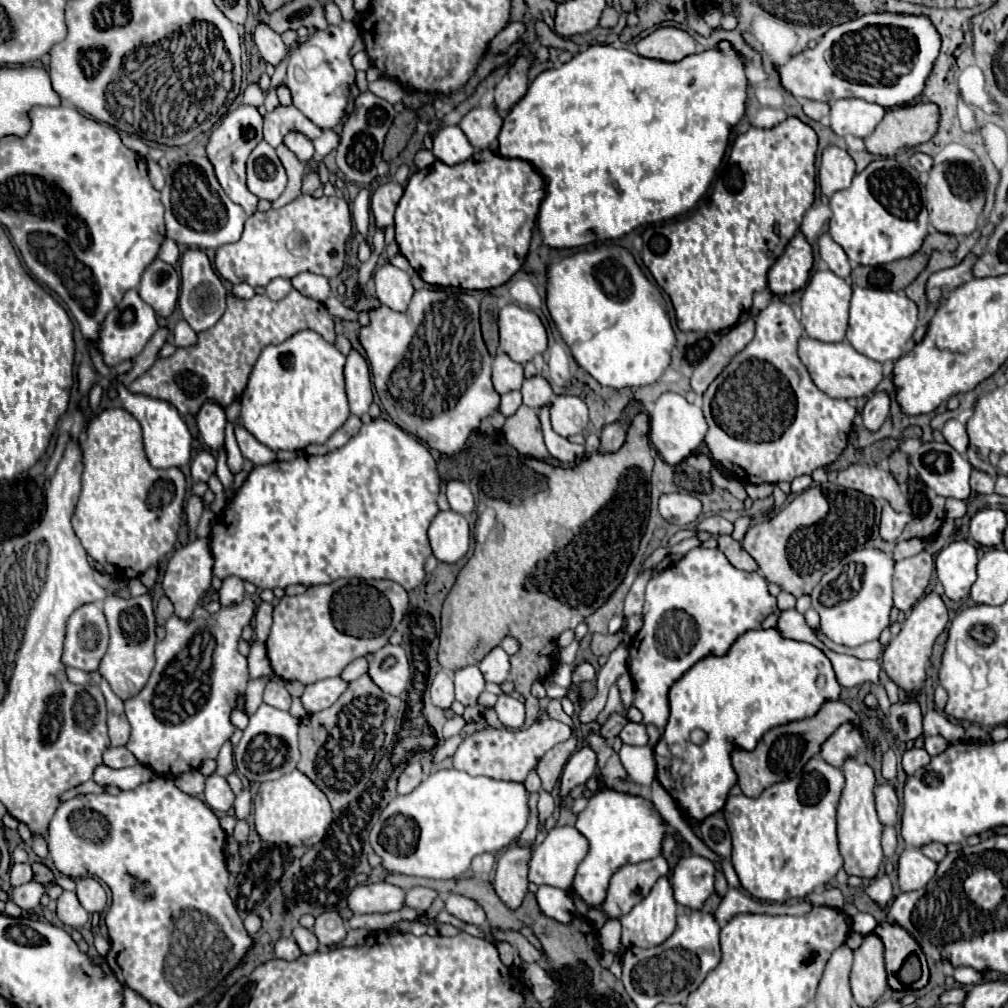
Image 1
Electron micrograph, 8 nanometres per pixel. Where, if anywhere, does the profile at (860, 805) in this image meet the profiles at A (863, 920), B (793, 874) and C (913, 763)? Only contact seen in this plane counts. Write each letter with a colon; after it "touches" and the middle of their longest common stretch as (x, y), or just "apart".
A: apart
B: touches (835, 818)
C: apart

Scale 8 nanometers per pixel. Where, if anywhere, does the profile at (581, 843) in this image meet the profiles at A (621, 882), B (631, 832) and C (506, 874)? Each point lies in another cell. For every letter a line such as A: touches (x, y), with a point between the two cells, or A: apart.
A: apart
B: touches (584, 856)
C: touches (531, 857)

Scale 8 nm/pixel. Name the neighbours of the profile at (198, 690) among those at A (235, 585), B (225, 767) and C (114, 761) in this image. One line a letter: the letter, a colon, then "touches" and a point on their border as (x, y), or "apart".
A: touches (235, 603)
B: touches (221, 747)
C: touches (132, 754)

